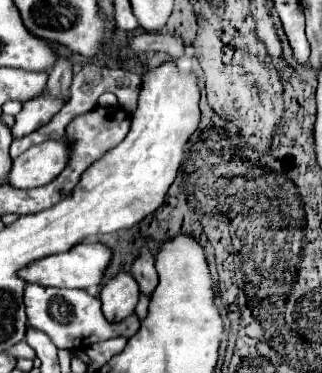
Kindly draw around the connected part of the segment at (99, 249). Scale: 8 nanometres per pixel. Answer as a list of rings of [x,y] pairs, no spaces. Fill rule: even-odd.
[[[82,242],[68,252],[54,254],[50,258],[36,260],[34,264],[20,270],[20,276],[26,282],[36,282],[40,286],[56,286],[56,288],[90,288],[98,286],[104,278],[104,272],[112,260],[112,250],[100,242]]]

